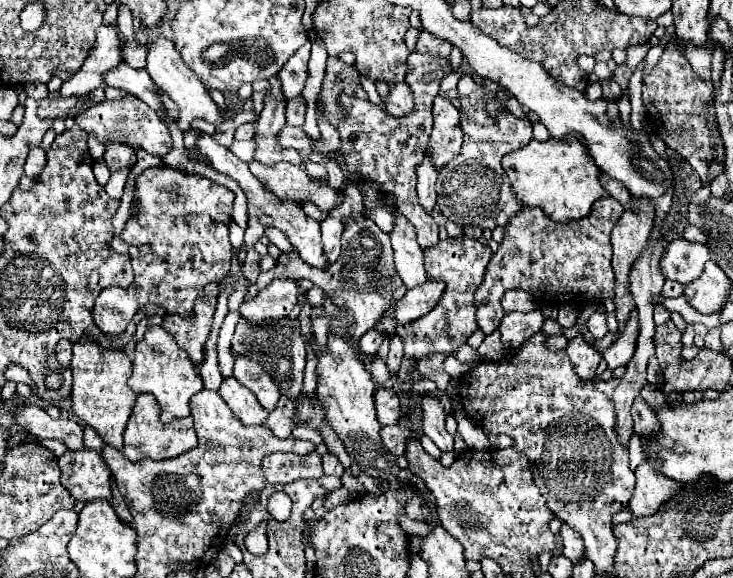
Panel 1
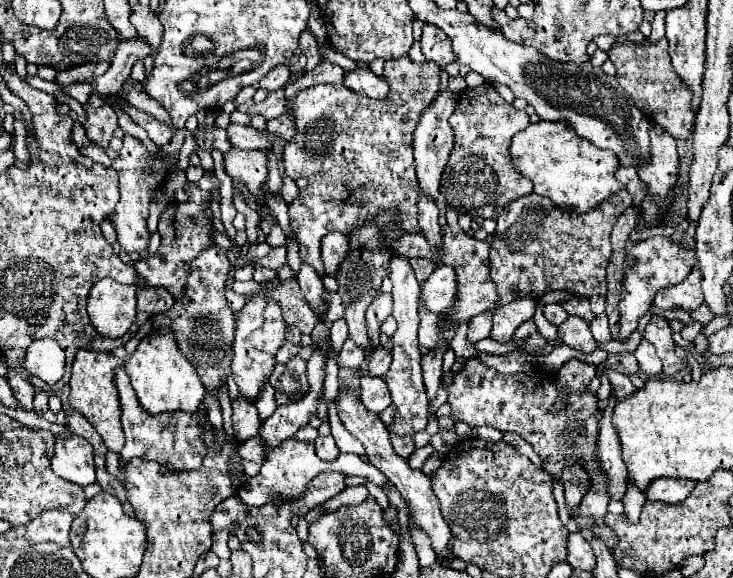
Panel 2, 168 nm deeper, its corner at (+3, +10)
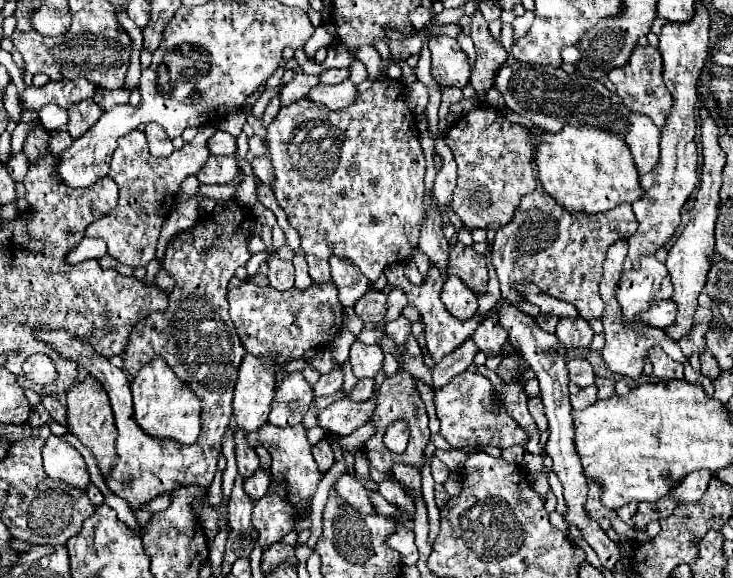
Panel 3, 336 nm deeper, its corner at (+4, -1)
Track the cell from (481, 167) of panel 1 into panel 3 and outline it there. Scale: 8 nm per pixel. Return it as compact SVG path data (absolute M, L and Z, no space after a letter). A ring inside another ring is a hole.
M483 104L483 106L475 106L469 114L461 116L457 120L457 124L445 132L445 142L451 148L457 164L459 164L459 180L453 190L451 208L463 220L465 228L497 230L497 228L505 226L513 218L513 212L519 206L521 198L537 188L535 170L533 170L533 148L525 148L525 144L531 144L527 128L509 122L497 108Z

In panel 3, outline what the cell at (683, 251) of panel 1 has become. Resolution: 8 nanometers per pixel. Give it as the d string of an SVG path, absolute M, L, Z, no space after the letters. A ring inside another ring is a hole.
M641 256L639 268L623 272L617 284L617 302L621 304L627 322L635 322L643 312L647 312L651 302L671 296L673 286L669 272L655 256Z

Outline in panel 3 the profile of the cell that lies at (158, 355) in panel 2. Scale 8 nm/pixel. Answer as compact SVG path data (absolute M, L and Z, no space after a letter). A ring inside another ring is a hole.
M155 356L131 382L133 408L137 424L151 436L173 438L181 444L193 444L201 430L201 402L195 392L177 378L163 356Z

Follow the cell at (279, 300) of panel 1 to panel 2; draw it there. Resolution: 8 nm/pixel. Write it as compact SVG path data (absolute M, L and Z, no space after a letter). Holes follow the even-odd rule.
M256 297L254 301L246 303L244 309L236 315L236 339L234 339L234 359L232 359L232 375L240 389L240 395L250 403L256 403L264 383L270 379L276 353L284 343L286 325L282 321L282 313L278 313L278 305L266 301L266 297Z

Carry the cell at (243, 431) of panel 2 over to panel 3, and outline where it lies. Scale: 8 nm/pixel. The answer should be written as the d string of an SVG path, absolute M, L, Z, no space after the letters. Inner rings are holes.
M235 432L235 454L237 454L237 470L241 476L249 478L259 468L259 456L255 448L247 444L245 432Z

